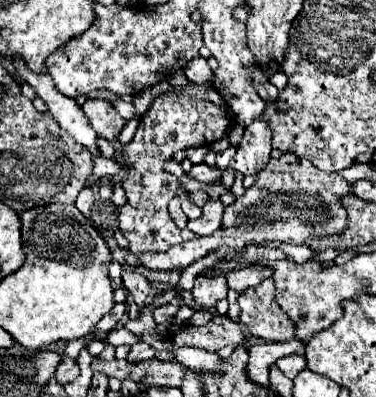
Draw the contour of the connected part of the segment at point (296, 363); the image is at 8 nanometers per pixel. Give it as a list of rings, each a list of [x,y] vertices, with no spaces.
[[[290,354],[290,356],[284,356],[284,358],[278,358],[276,366],[284,372],[286,378],[294,380],[294,376],[306,368],[306,360],[304,356],[298,356],[298,354]]]

